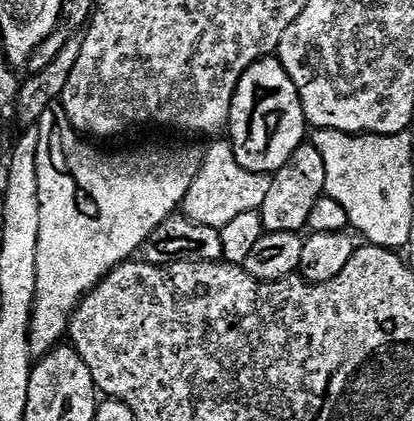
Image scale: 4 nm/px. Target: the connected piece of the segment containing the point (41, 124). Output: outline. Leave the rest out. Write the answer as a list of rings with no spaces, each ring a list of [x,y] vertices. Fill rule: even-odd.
[[[60,105],[46,109],[37,124],[37,132],[40,137],[39,257],[36,258],[37,296],[29,344],[34,357],[44,357],[66,338],[69,320],[81,300],[113,268],[132,260],[157,226],[184,204],[187,189],[191,189],[191,181],[195,181],[201,168],[203,151],[200,146],[173,147],[170,151],[125,151],[122,155],[108,155],[89,147],[90,142],[74,129]]]

